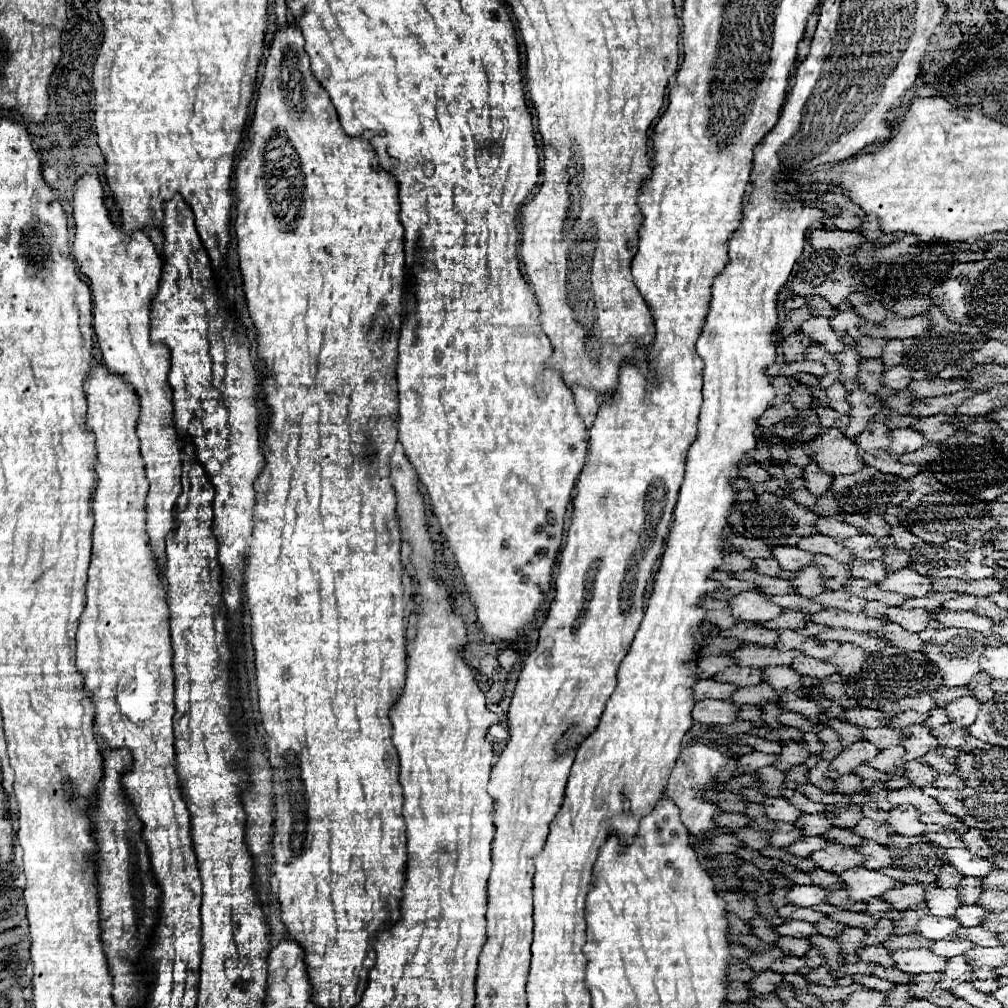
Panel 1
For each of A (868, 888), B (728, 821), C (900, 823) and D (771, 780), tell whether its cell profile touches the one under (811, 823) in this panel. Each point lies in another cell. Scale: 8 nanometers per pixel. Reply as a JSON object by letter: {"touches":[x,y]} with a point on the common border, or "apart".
{"A":"apart","B":"apart","C":"apart","D":"apart"}

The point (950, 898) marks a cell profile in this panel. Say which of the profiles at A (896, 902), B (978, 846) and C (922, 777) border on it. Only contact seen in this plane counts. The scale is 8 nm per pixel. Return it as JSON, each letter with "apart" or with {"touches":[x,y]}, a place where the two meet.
{"A":{"touches":[924,896]},"B":"apart","C":"apart"}

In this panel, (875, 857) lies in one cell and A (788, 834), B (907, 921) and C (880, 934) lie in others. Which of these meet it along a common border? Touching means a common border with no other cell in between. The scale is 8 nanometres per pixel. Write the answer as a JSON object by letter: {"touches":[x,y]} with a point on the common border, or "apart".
{"A":"apart","B":"apart","C":"apart"}

